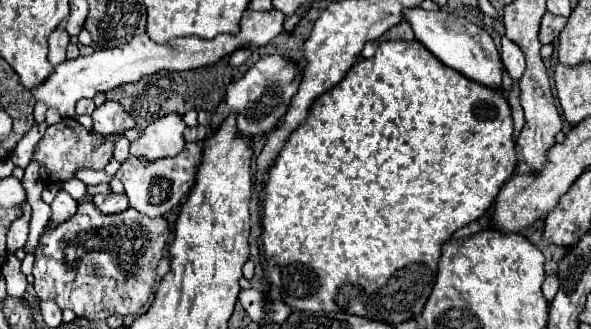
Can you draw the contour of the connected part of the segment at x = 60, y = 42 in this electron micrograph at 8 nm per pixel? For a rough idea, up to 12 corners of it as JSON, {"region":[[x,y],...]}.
{"region":[[56,28],[48,38],[48,60],[54,66],[66,60],[70,42],[66,30]]}

